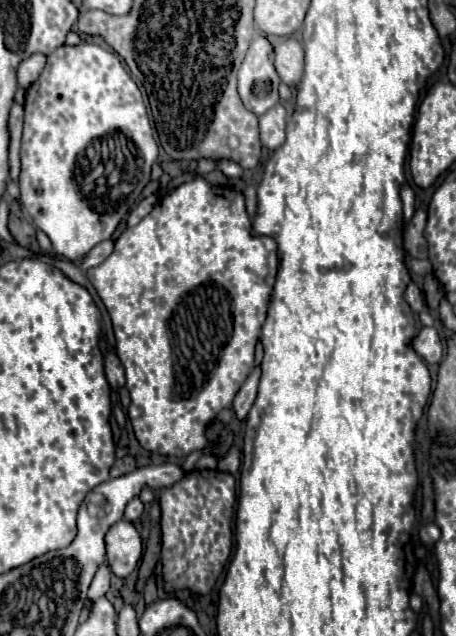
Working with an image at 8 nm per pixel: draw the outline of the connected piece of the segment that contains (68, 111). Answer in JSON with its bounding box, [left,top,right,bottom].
[21,44,159,262]

